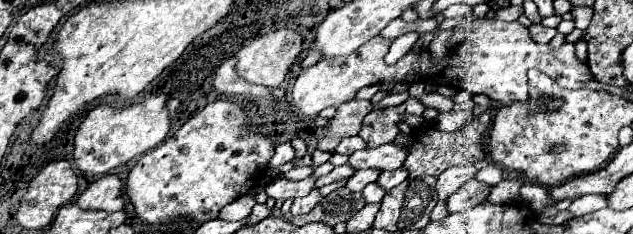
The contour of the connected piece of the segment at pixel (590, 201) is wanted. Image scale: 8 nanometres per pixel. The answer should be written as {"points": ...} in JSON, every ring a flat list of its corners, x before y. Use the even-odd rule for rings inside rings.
{"points":[[583,195,583,197,579,197,571,203,569,211,575,217,583,217,587,213,593,213,593,211,599,211,599,209,605,209,605,207,607,207,607,197,605,195]]}

